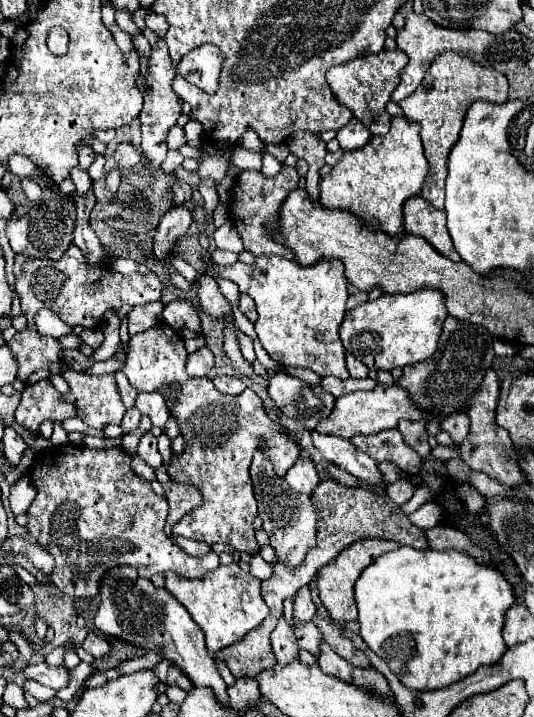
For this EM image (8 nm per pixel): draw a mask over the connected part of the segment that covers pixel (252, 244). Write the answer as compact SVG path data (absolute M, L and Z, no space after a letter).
M282 168L278 176L274 178L266 178L262 176L258 170L242 170L234 182L234 196L230 202L230 212L232 212L232 220L240 232L240 238L244 242L244 248L248 252L252 252L254 256L262 256L262 254L270 254L270 256L282 256L282 258L294 258L294 254L284 248L282 244L274 242L270 238L270 232L264 228L264 224L276 222L278 218L278 210L282 206L282 200L286 198L286 194L290 194L292 190L298 188L298 172L296 168Z

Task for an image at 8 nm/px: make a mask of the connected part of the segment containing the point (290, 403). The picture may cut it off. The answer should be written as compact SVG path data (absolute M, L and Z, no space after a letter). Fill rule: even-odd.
M278 372L270 378L268 396L274 400L276 408L292 420L304 420L306 416L326 418L336 400L322 386L310 386L304 380L284 372Z

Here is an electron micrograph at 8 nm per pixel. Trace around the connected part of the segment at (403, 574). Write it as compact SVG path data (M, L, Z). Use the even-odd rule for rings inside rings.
M400 546L398 550L376 558L370 566L366 566L362 570L360 578L354 584L354 598L356 598L356 606L358 606L358 624L360 624L360 636L362 636L364 644L378 658L382 658L390 666L390 670L400 678L400 682L410 690L440 690L440 688L446 688L446 686L462 680L464 676L474 674L474 670L478 670L478 666L498 662L498 658L502 658L502 654L506 652L506 644L502 640L502 626L504 626L506 610L514 604L512 586L502 576L502 572L498 572L494 566L480 566L474 558L470 558L462 552L456 552L456 550L444 550L444 552L414 550L410 546Z

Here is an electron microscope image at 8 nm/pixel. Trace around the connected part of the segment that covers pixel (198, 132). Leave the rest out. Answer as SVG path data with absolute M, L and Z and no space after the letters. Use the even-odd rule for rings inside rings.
M190 118L190 122L184 126L186 138L188 138L188 146L194 146L194 142L202 142L202 124L194 118Z

